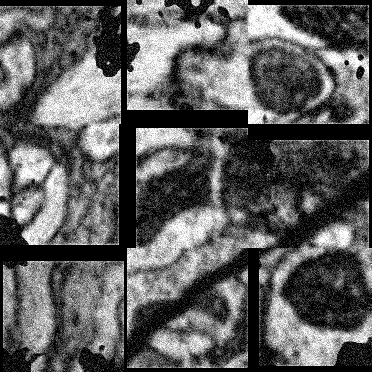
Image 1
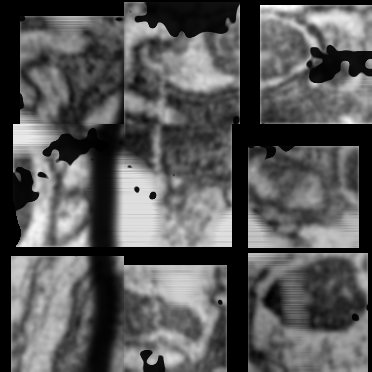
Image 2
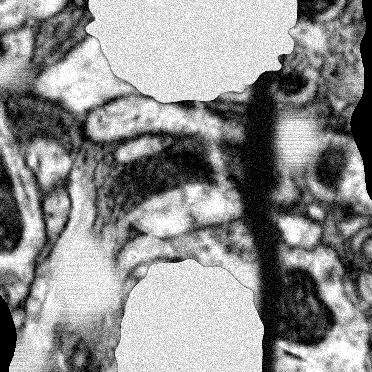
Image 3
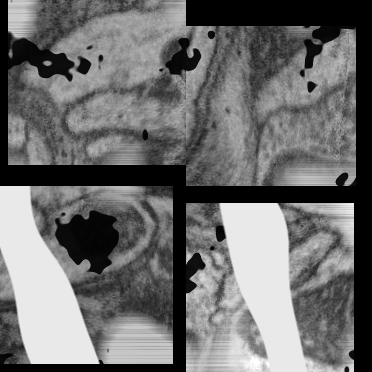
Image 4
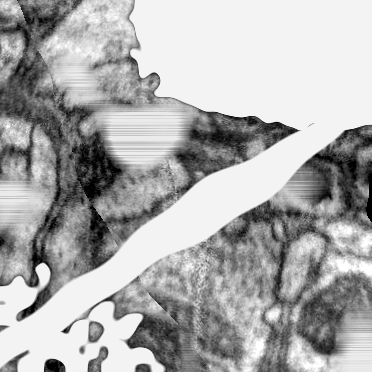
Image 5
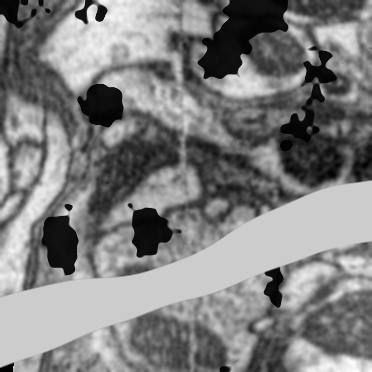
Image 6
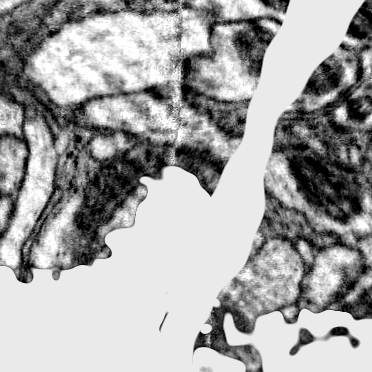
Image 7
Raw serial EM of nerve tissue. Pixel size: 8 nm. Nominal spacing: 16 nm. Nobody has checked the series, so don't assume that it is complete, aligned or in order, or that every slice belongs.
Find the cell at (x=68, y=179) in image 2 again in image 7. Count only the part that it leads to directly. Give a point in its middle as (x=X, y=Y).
(x=3, y=116)

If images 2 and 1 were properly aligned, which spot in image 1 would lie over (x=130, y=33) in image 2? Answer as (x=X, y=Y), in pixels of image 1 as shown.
(x=172, y=43)

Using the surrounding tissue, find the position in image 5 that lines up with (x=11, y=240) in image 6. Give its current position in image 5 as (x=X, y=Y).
(x=14, y=257)

